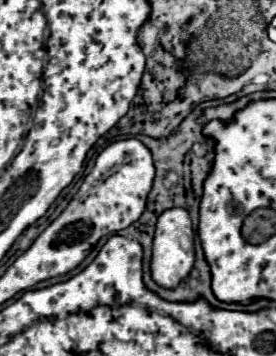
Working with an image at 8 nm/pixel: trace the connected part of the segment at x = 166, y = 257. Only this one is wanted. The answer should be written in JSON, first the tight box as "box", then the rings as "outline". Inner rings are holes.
{"box":[152,207,194,289],"outline":[[[180,207],[166,209],[156,223],[152,249],[152,279],[162,287],[172,289],[190,273],[192,265],[194,265],[194,231],[188,211]]]}

